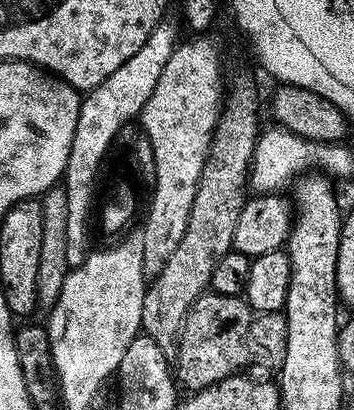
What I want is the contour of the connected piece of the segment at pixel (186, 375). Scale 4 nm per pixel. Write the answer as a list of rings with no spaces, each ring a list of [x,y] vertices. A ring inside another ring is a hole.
[[[207,291],[192,303],[182,328],[182,338],[178,340],[176,377],[187,385],[187,390],[195,391],[215,384],[217,381],[237,374],[238,369],[247,367],[248,329],[252,320],[252,310],[241,296],[229,297]]]

